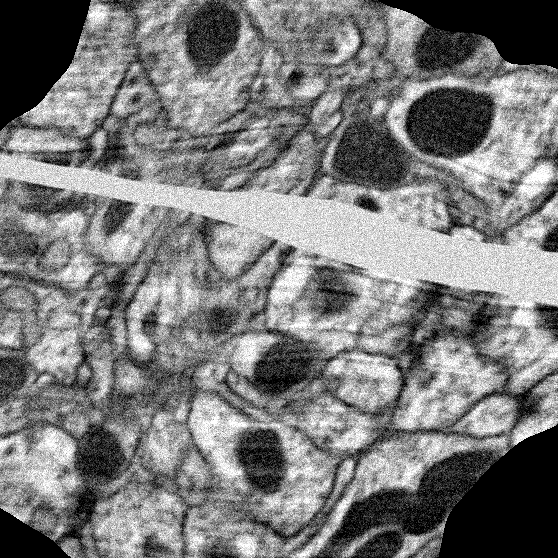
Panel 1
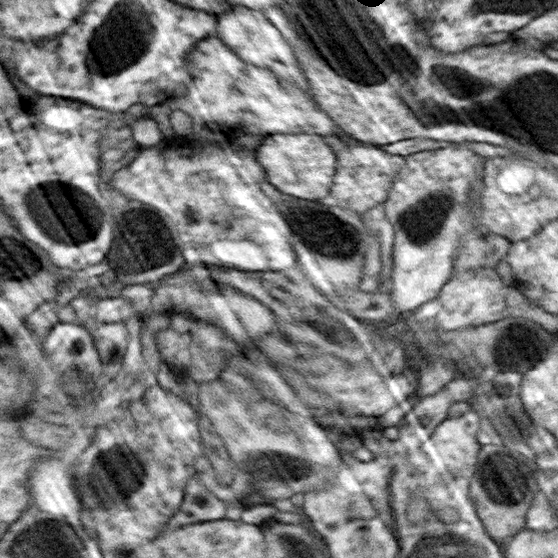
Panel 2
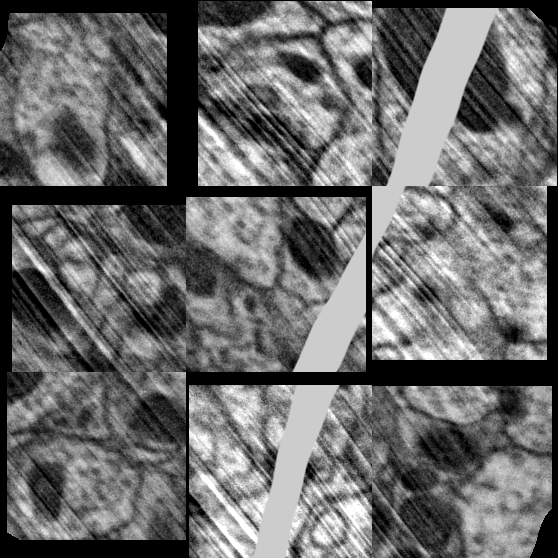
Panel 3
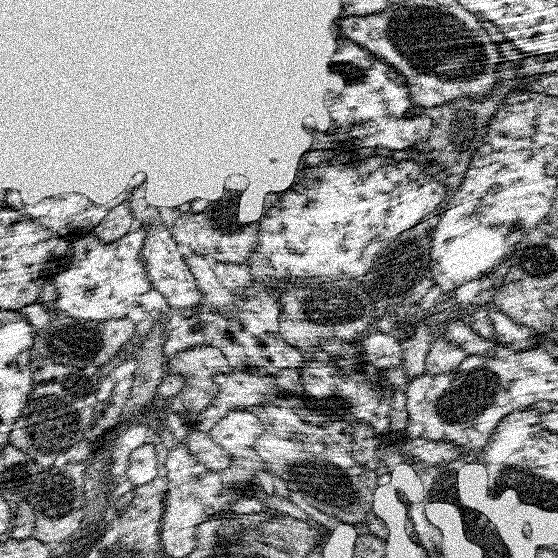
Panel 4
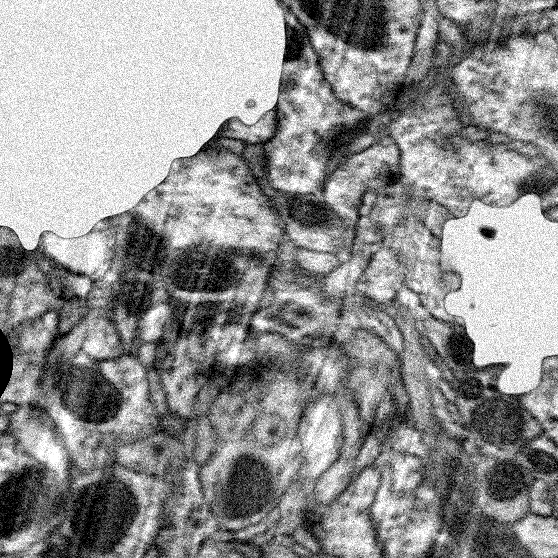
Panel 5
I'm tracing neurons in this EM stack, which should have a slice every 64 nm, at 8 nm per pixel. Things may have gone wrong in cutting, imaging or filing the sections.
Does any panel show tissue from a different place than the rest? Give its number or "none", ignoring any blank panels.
none

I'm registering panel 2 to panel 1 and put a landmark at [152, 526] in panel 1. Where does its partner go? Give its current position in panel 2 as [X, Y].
[550, 263]

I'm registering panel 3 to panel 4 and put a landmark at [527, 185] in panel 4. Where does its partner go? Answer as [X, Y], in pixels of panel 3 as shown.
[42, 97]

